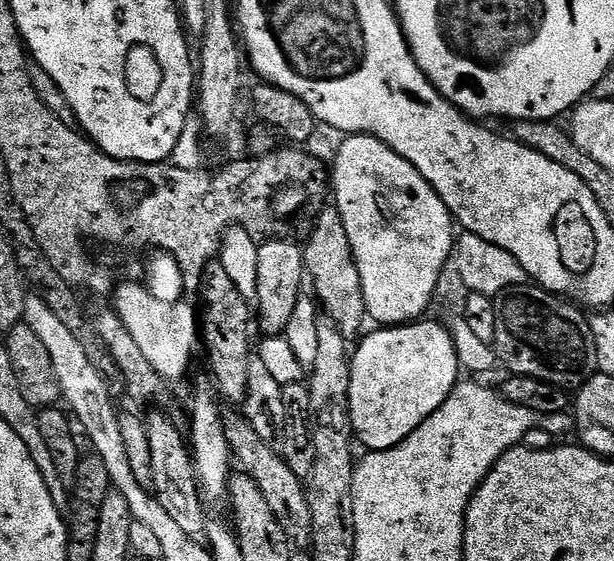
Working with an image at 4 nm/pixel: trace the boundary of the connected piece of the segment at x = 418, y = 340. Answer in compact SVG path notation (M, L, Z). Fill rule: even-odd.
M429 318L421 319L419 322L413 322L407 327L404 326L380 326L372 332L368 337L365 335L359 341L360 345L355 345L354 351L350 356L352 369L350 370L350 394L348 395L348 413L350 414L350 422L352 423L352 435L368 452L388 452L394 446L398 446L410 434L414 434L414 430L418 430L418 426L422 426L422 422L426 422L434 414L434 410L438 410L442 406L442 402L446 402L446 398L456 389L456 385L462 376L462 369L458 362L458 354L454 346L454 338L449 334L447 327L443 323L435 324Z

